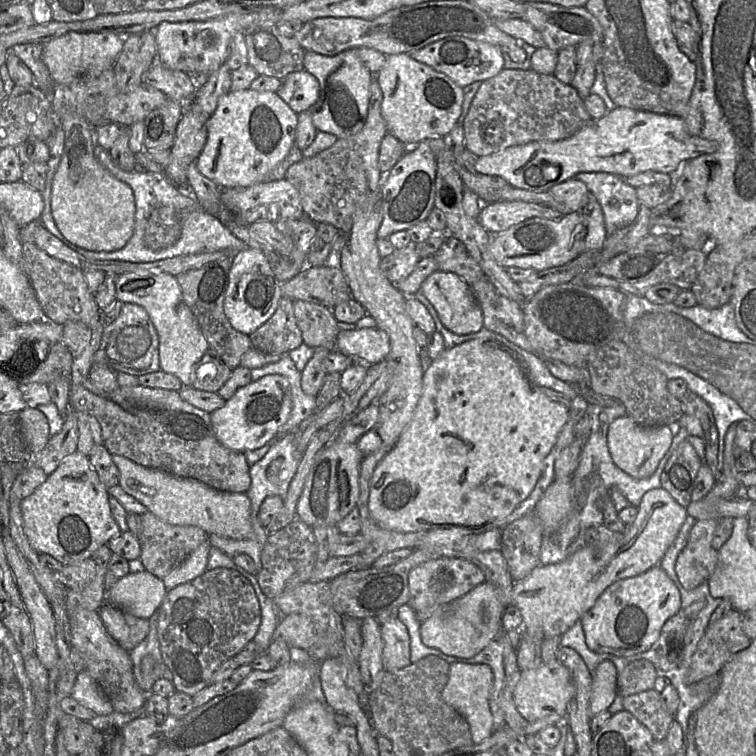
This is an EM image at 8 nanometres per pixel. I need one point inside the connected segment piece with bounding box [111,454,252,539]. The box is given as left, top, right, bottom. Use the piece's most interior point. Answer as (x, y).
(176, 500)

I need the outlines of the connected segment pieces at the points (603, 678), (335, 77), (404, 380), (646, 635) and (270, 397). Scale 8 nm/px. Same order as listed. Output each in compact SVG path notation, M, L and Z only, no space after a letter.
M610 660L602 661L591 674L589 697L590 719L601 711L607 710L617 694L615 665Z
M347 49L331 56L305 51L303 67L316 77L320 86L319 99L311 109L316 129L333 134L338 139L348 138L359 132L367 118L370 85L374 74L362 64L357 56L357 49Z
M380 201L373 210L356 217L349 232L339 231L344 235L344 246L337 267L348 281L352 298L376 321L377 328L388 335L391 347L387 357L391 379L386 391L378 399L378 421L356 443L364 456L381 448L392 449L395 446L411 421L423 391L424 370L413 337L415 325L405 310L407 297L387 279L380 268L382 258L377 248L377 231L382 222L382 209Z
M660 566L622 580L605 589L580 618L585 643L595 653L628 657L645 652L658 640L663 624L681 607L677 585Z
M268 375L237 390L223 407L210 413L210 418L215 436L223 446L245 452L272 441L279 433L279 428L288 420L291 410L292 396L288 380L281 375Z

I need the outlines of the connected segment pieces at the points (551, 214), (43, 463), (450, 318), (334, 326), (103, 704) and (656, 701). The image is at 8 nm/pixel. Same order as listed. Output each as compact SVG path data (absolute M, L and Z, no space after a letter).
M498 201L482 206L478 221L491 234L498 234L531 218L550 220L563 215L552 207L523 201Z
M70 409L65 415L61 431L53 435L43 449L29 453L29 459L23 467L38 466L47 475L52 474L67 456L77 450L78 438L77 412Z
M436 271L422 284L421 293L436 310L442 324L449 331L458 335L467 335L481 330L483 313L470 285L452 272Z
M295 301L294 315L307 346L317 349L337 340L340 328L332 310L306 301Z
M83 670L77 675L71 697L97 716L106 716L114 712L110 701L103 695L87 670Z
M655 689L622 698L623 710L630 712L652 734L655 740L664 740L675 719L662 703Z

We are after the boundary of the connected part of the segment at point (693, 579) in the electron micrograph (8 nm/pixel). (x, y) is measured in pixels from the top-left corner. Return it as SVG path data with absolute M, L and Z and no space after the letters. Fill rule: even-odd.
M718 519L696 520L687 544L677 557L675 572L679 583L686 590L707 582L716 569L718 551L711 543L717 524Z

